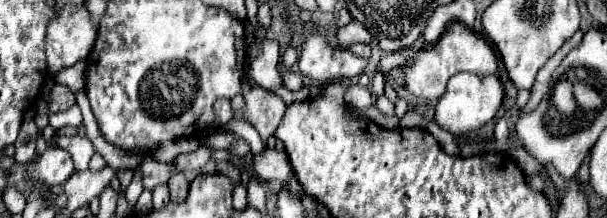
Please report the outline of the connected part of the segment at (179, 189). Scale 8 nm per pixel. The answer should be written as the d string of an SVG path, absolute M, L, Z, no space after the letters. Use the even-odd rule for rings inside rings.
M182 172L174 174L168 180L168 186L170 186L170 200L172 202L184 202L186 200L188 190L190 190L190 182L188 182L188 178Z

